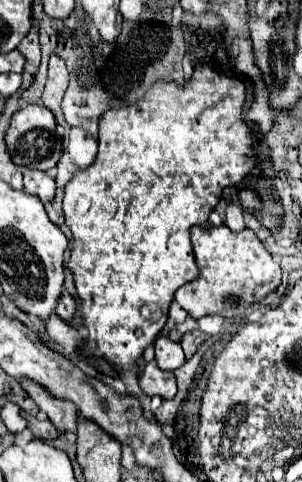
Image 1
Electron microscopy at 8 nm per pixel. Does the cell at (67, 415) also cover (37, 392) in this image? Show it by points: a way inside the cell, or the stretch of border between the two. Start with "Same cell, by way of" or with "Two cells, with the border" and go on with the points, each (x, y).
Same cell, by way of (67, 414)

